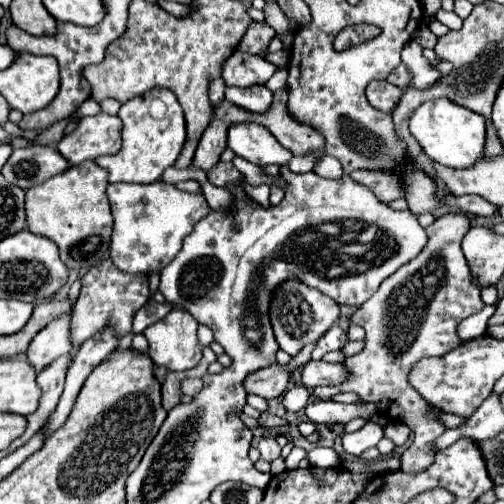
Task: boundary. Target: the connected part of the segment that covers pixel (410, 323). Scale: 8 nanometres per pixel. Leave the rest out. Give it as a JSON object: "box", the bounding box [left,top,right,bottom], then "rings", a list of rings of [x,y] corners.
{"box":[313,212,483,474],"rings":[[[447,212],[427,226],[429,240],[419,256],[387,276],[379,290],[351,316],[351,322],[363,326],[367,334],[363,352],[343,362],[347,380],[337,386],[319,386],[313,390],[313,396],[319,398],[357,392],[363,402],[379,404],[385,416],[405,422],[417,438],[417,452],[401,456],[401,470],[407,474],[425,472],[433,464],[437,452],[433,442],[445,432],[445,426],[435,422],[437,408],[427,404],[409,384],[409,372],[419,360],[443,356],[457,348],[461,344],[457,324],[483,308],[481,286],[475,284],[469,262],[461,250],[461,240],[469,228],[471,220],[463,212]]]}

